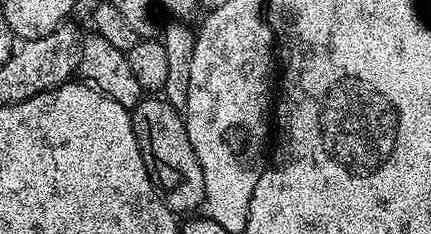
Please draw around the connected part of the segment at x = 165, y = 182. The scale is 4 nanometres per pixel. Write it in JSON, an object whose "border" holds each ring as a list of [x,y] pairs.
{"border":[[[160,95],[145,96],[130,112],[134,135],[138,139],[138,151],[153,182],[165,194],[186,192],[188,185],[184,180],[194,173],[194,158],[192,145],[188,141],[188,132],[184,126],[183,112]]]}

